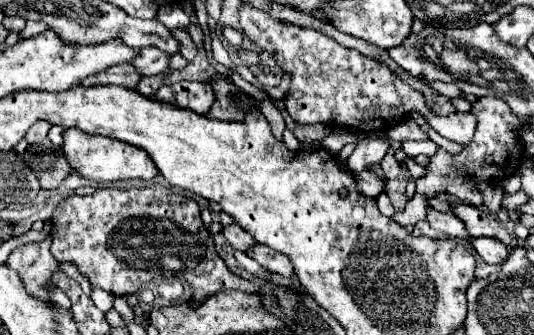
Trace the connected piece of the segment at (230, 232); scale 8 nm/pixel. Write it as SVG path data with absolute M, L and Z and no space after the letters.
M235 222L229 224L229 226L223 226L221 234L229 240L229 244L231 244L233 248L237 248L237 250L241 250L241 252L245 252L245 250L249 248L249 244L255 242L255 240L253 240L245 230L241 230L239 224L235 224Z

